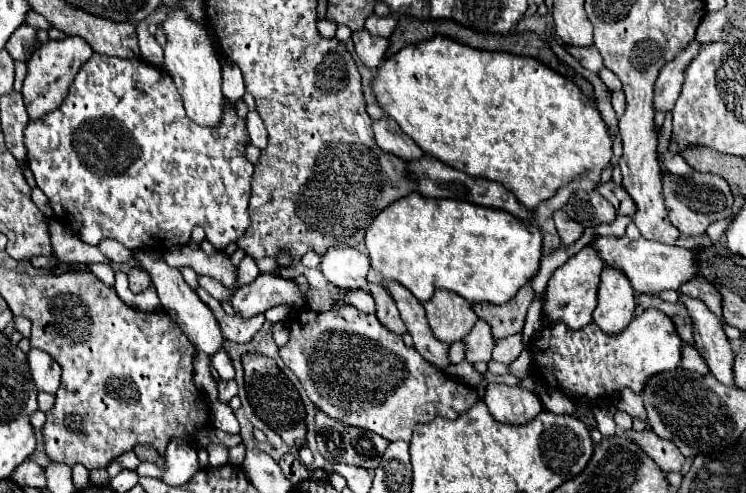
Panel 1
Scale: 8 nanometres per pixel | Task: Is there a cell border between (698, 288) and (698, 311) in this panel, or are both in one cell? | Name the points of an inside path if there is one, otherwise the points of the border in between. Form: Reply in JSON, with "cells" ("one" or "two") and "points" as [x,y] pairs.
{"cells":"two","points":[[679,293],[702,300],[702,302],[705,302],[708,305],[708,308],[715,315],[718,315],[722,318]]}

